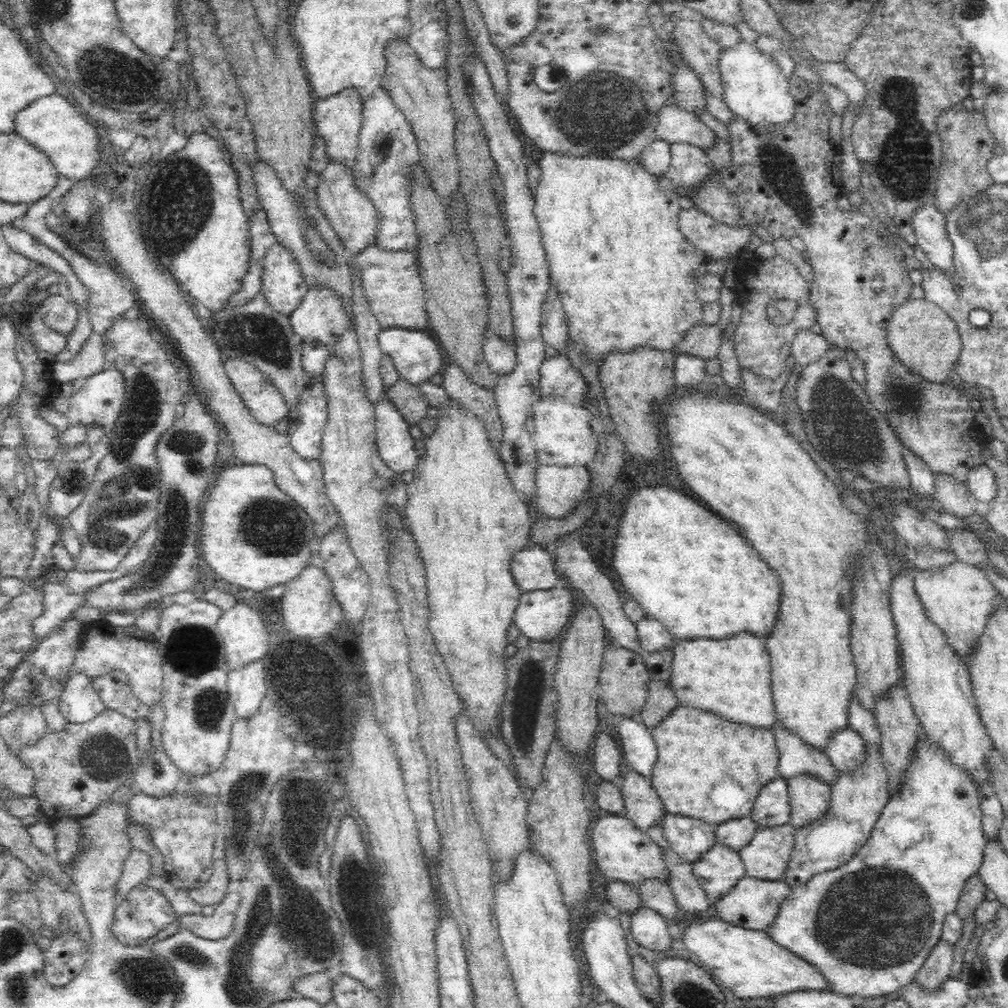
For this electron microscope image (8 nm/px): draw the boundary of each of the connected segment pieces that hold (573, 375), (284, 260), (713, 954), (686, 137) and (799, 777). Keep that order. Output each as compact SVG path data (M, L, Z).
M556 354L556 356L550 356L546 358L542 364L540 364L540 370L538 370L538 390L542 396L562 396L564 400L572 402L572 404L578 404L582 406L582 390L584 390L584 380L582 376L578 374L578 370L574 368L574 364L570 362L570 358L566 358L564 354Z
M280 244L270 246L262 262L258 296L262 296L270 310L278 314L290 314L298 308L304 294L308 292L302 286L290 254Z
M708 918L688 922L682 940L686 950L708 966L708 972L714 978L714 982L718 986L726 986L740 998L772 996L802 988L826 990L824 978L822 974L818 974L816 968L810 968L798 956L786 952L784 948L778 948L778 944L768 940L764 930L738 928L734 924L726 924L720 918Z
M662 104L656 110L656 126L654 134L658 140L666 142L692 142L706 150L706 146L714 140L714 132L700 122L700 116L688 112L684 106L676 104Z
M800 772L786 778L788 784L788 798L790 798L790 824L814 824L824 810L828 808L830 800L830 784L810 772Z

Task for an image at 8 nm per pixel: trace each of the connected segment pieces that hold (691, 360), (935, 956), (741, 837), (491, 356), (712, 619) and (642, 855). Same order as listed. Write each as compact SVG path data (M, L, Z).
M678 354L674 360L674 380L680 388L710 386L710 374L704 370L704 360L694 354Z
M940 938L938 944L930 948L928 958L924 960L922 968L916 972L916 980L926 990L932 990L940 982L950 978L950 968L952 966L954 966L954 946Z
M740 816L740 818L730 818L724 820L720 824L714 824L714 836L718 838L720 844L726 844L728 848L740 850L742 846L746 846L750 842L750 838L754 836L754 830L760 824L748 816Z
M490 322L484 324L484 330L480 334L480 348L482 348L482 354L484 354L484 360L486 364L490 366L492 372L496 374L504 374L504 372L510 372L516 364L516 344L498 334Z
M660 484L660 486L640 486L634 488L628 494L628 502L624 504L624 512L620 514L620 524L618 524L618 532L616 532L616 540L614 540L614 554L612 554L612 564L614 570L620 574L620 580L624 584L624 588L630 592L630 596L634 600L638 600L644 608L644 612L656 620L660 620L664 624L664 628L674 634L674 638L696 638L696 636L704 636L704 638L726 638L734 632L740 630L752 630L758 636L766 636L768 630L772 628L772 622L776 618L778 612L778 580L772 574L772 570L768 568L768 564L764 560L760 560L758 552L754 552L754 548L750 544L746 544L746 538L742 538L730 524L726 524L722 518L718 518L716 514L712 514L710 510L706 510L704 506L700 506L696 500L688 498L686 494L682 494L678 488L672 488L668 484Z
M624 814L600 816L594 822L590 832L592 832L590 834L592 842L588 842L588 844L592 848L592 852L590 852L592 862L604 874L604 878L626 880L626 882L632 882L632 884L638 884L640 880L644 880L648 876L658 876L658 878L666 880L666 868L664 868L658 846L648 836L644 836L644 832Z

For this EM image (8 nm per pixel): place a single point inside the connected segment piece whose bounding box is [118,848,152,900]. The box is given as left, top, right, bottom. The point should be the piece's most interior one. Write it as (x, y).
(138, 867)

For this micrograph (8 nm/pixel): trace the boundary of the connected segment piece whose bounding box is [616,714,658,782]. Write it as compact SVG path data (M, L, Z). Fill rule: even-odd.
M622 714L620 718L622 720L616 724L616 732L620 736L620 748L624 752L624 758L630 762L632 770L638 770L644 776L644 780L650 782L652 764L658 756L650 728L636 716Z

